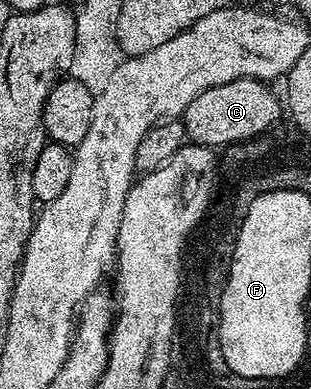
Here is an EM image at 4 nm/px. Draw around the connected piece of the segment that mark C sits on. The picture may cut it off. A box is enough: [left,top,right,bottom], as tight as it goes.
[181,80,281,150]

